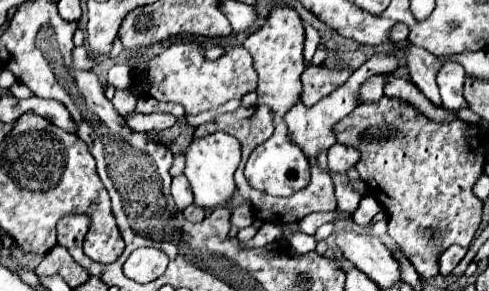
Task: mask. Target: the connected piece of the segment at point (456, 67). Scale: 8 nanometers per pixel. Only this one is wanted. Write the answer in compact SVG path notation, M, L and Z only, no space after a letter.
M445 63L445 67L439 71L437 83L441 89L441 101L445 109L451 111L467 109L463 97L463 79L465 79L465 71L459 63Z

